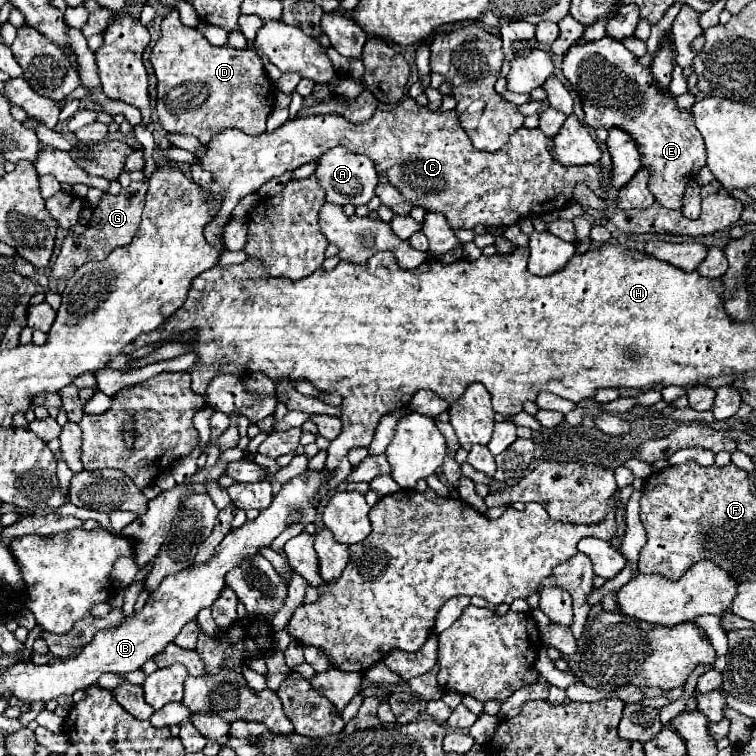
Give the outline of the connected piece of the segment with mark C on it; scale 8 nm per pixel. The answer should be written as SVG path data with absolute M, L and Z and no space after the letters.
M404 98L394 110L376 110L372 118L362 124L354 124L338 114L326 114L294 118L274 132L260 136L226 130L206 144L206 152L196 154L198 162L190 166L190 172L196 184L224 198L218 218L206 228L206 238L214 246L222 246L220 230L240 198L258 192L258 188L274 176L318 160L326 150L336 146L368 156L376 164L376 170L384 172L404 198L428 212L444 214L454 230L472 230L476 224L504 228L530 214L564 208L572 200L576 182L584 182L596 196L606 194L598 166L562 166L554 162L554 158L550 158L550 142L540 128L528 130L522 126L498 152L480 152L470 144L454 110L432 112L418 106L414 98Z

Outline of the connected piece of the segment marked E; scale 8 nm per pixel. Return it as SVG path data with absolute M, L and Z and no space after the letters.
M608 36L596 42L574 44L564 56L562 72L582 98L584 124L606 130L618 128L630 134L640 150L640 168L650 170L648 188L656 202L664 208L680 210L688 182L706 164L704 142L692 114L680 110L668 90L658 90L650 66L642 66L622 42L614 42Z

